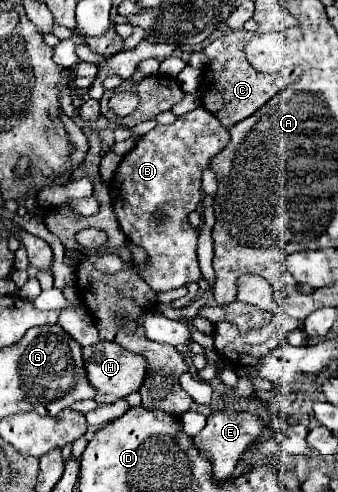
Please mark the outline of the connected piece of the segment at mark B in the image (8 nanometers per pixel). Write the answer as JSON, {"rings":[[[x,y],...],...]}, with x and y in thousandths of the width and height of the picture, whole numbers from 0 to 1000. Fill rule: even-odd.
{"rings":[[[583,220],[500,256],[464,252],[417,276],[388,309],[376,309],[328,366],[334,431],[370,480],[435,512],[429,541],[405,545],[370,533],[370,549],[417,561],[459,593],[512,589],[553,573],[589,573],[595,549],[583,533],[583,467],[565,463],[553,439],[595,411],[595,358],[618,325],[678,289],[678,264],[607,220]]]}

